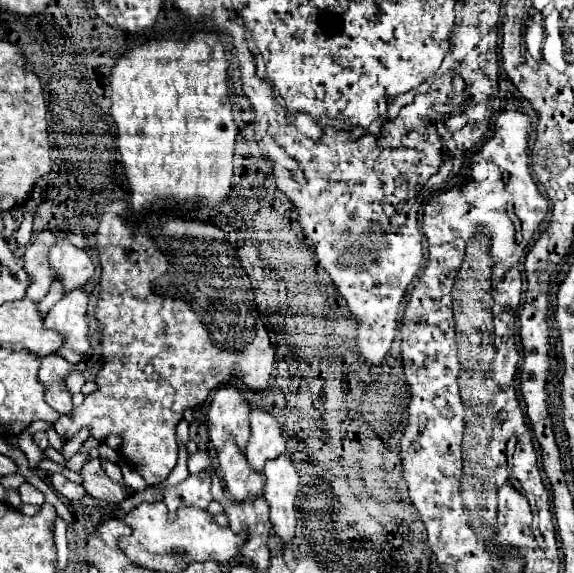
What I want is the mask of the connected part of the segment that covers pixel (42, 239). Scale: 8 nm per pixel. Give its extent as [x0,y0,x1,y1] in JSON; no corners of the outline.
[24,228,56,302]

